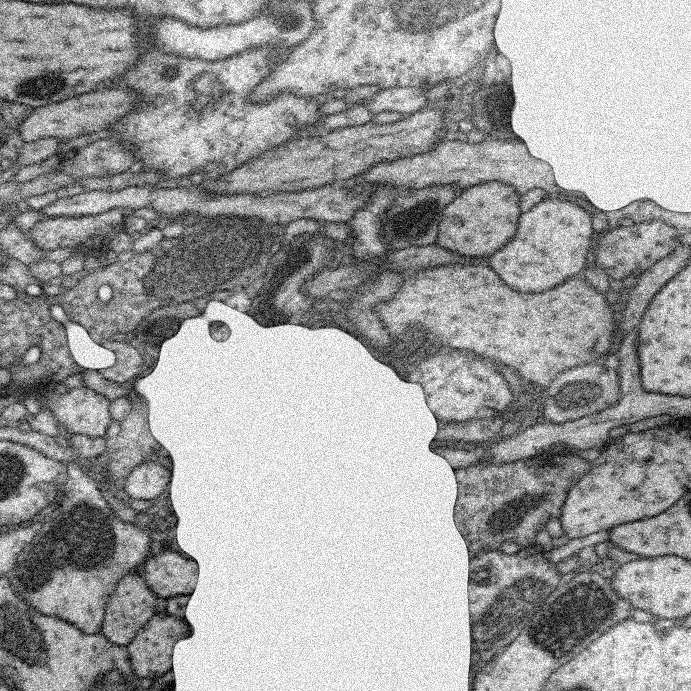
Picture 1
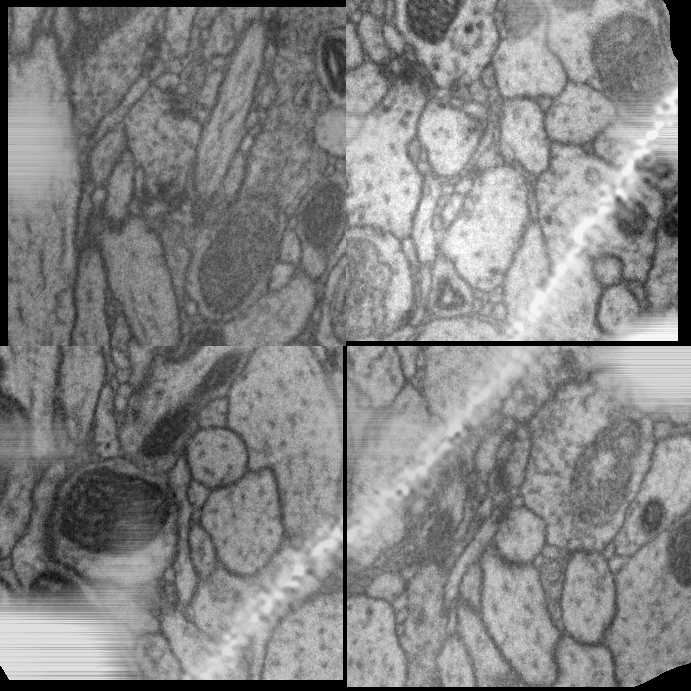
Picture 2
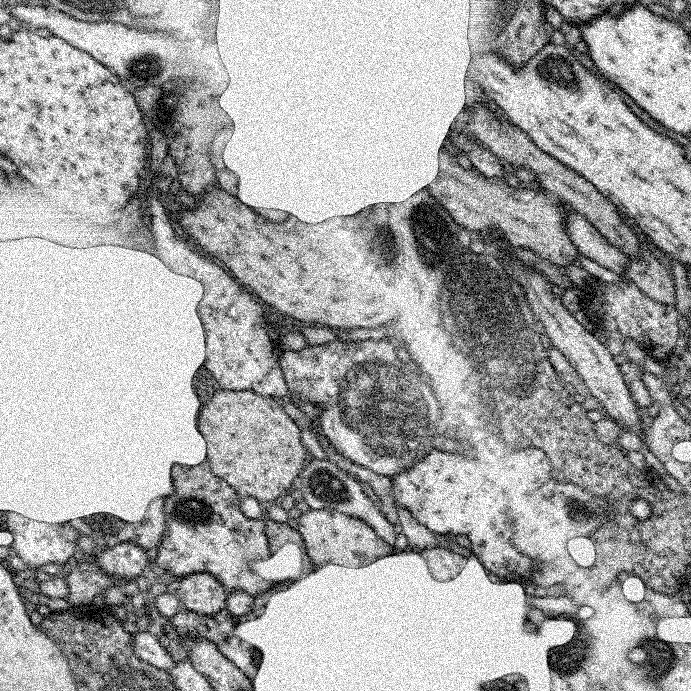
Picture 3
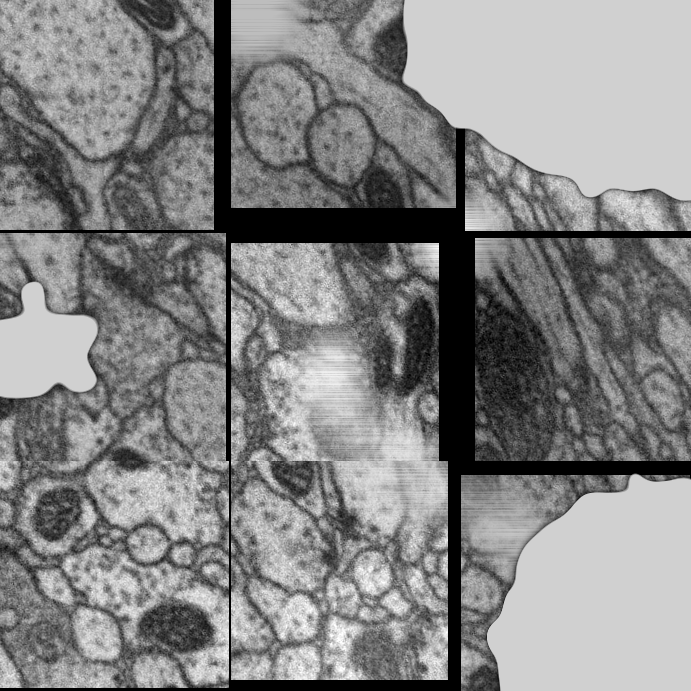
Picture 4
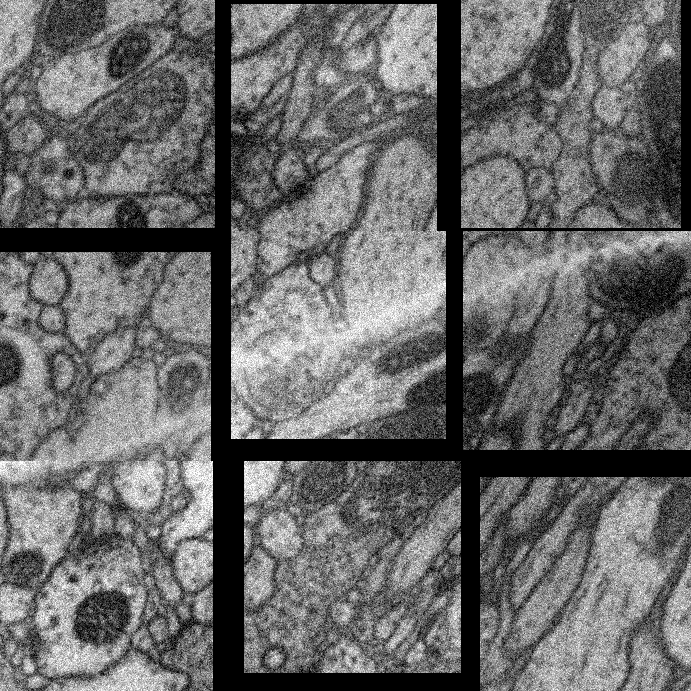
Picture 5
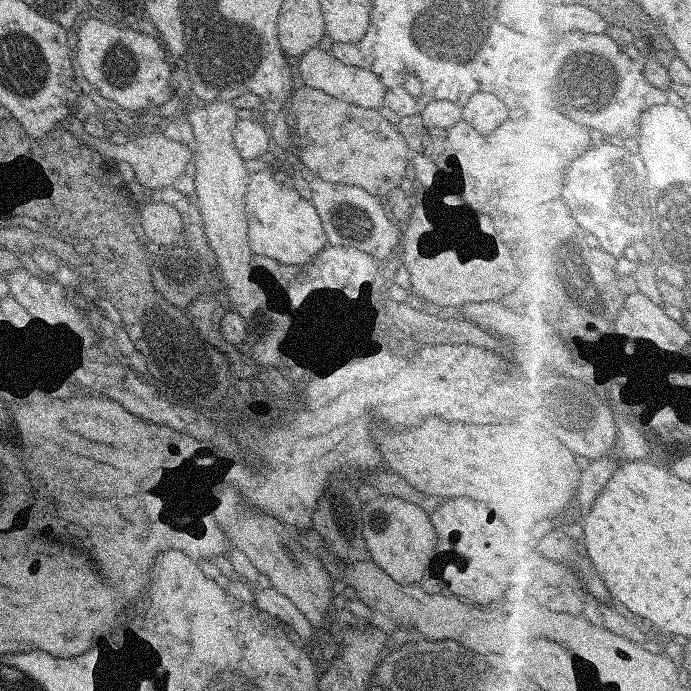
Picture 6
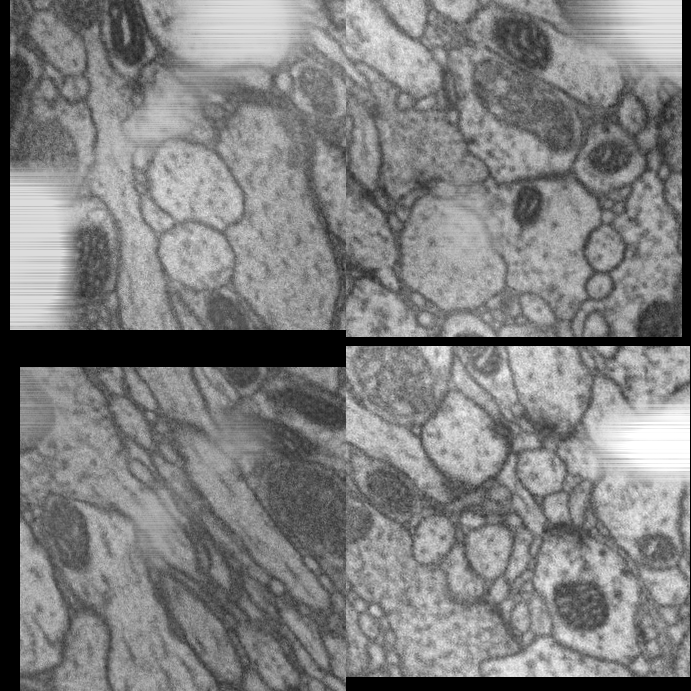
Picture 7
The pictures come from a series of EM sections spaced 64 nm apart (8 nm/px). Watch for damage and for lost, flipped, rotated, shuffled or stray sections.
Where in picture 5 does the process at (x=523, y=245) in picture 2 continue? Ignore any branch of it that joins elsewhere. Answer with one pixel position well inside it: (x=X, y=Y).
(x=113, y=352)

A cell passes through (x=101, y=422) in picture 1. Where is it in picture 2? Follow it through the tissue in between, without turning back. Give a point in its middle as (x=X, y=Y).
(x=362, y=87)

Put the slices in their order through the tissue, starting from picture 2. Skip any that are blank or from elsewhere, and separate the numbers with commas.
2, 3, 5, 7, 4, 1, 6

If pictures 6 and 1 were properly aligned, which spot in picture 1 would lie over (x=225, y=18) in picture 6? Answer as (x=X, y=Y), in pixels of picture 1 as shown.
(x=66, y=572)

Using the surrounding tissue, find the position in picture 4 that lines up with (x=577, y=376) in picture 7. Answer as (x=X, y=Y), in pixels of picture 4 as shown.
(x=271, y=564)

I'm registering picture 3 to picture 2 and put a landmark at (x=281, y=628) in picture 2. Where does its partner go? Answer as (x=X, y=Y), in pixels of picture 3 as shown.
(x=144, y=122)

